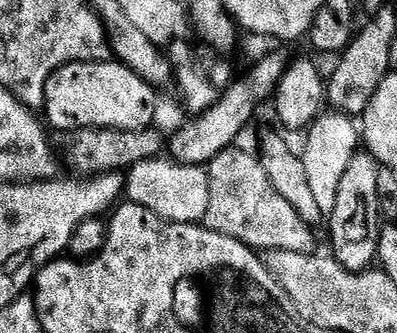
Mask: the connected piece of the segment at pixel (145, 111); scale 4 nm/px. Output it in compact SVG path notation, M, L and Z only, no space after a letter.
M119 61L68 62L47 80L43 114L57 132L83 128L148 130L156 123L157 94L154 87Z

